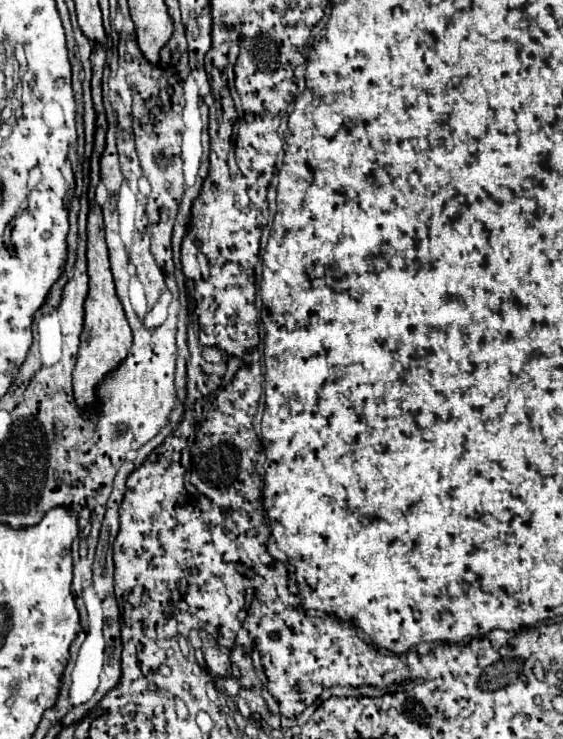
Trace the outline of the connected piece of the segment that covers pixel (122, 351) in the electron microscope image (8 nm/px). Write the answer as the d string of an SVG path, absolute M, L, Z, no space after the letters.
M91 161L91 175L89 175L89 215L87 215L87 275L89 275L89 293L85 299L85 319L83 331L79 335L79 355L77 365L73 369L73 391L79 407L93 407L95 405L95 385L105 377L107 371L115 369L123 357L127 357L133 337L131 327L127 323L123 305L115 293L113 275L109 267L109 253L105 243L105 229L103 229L103 213L95 201L95 187L99 183L99 161Z

